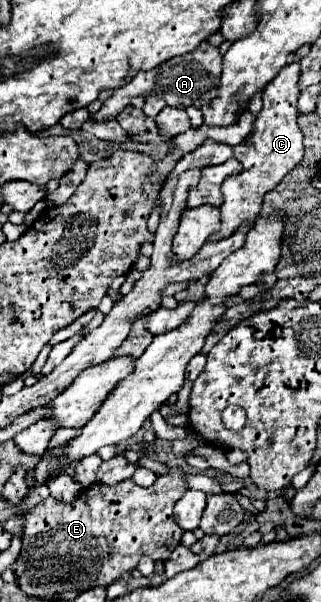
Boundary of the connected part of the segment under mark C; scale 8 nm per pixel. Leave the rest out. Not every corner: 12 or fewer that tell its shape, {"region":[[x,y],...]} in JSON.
{"region":[[300,63],[262,91],[234,147],[244,169],[220,187],[218,241],[254,221],[264,195],[302,161]]}

